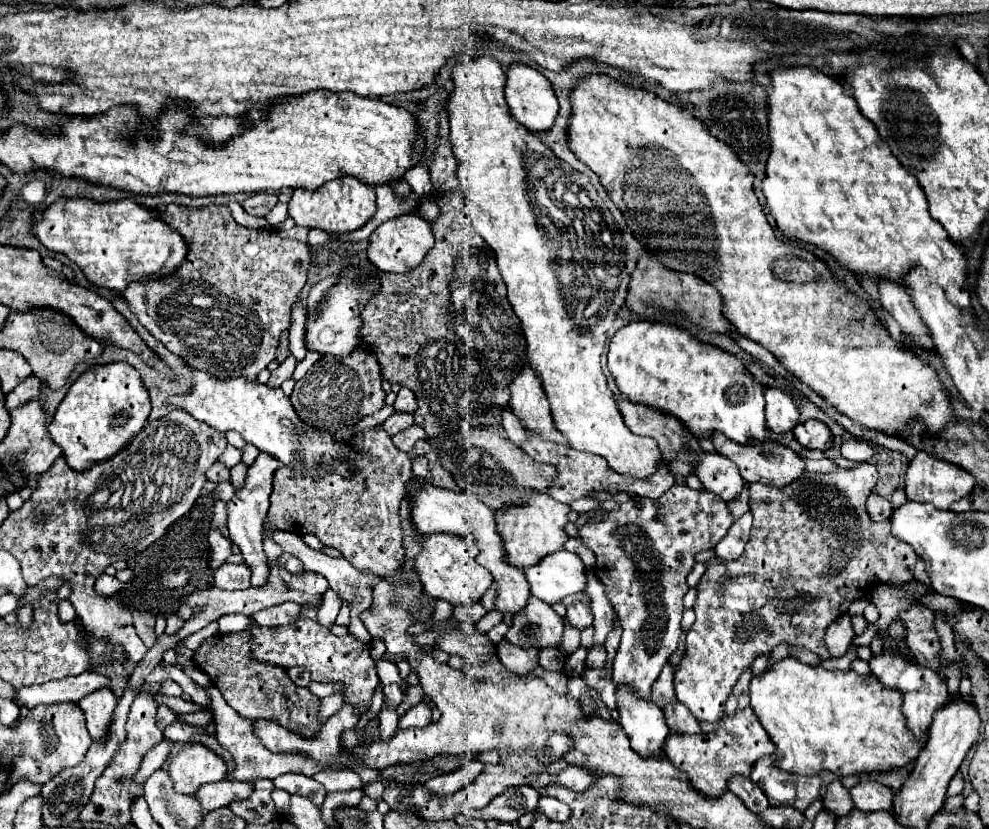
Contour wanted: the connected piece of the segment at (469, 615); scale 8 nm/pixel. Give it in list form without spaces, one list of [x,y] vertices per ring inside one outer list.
[[[473,603],[473,605],[469,605],[469,607],[455,607],[455,609],[453,609],[453,617],[459,619],[461,623],[465,623],[465,621],[477,623],[485,613],[487,613],[487,611],[481,607],[481,603]]]

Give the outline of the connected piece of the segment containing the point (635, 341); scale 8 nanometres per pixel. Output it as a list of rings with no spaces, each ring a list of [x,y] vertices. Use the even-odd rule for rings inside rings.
[[[633,321],[621,327],[611,339],[607,367],[615,379],[615,385],[623,395],[627,395],[629,401],[655,407],[661,413],[679,419],[697,439],[711,437],[715,431],[721,431],[741,445],[767,441],[769,429],[765,425],[763,411],[763,385],[755,381],[755,377],[743,367],[739,357],[713,345],[699,343],[679,327],[651,321]]]

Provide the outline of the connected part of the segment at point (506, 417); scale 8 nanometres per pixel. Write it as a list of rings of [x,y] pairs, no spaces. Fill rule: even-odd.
[[[505,409],[505,413],[503,413],[503,421],[501,421],[501,427],[505,429],[505,433],[507,433],[507,439],[509,441],[513,441],[515,445],[523,445],[527,439],[527,435],[525,435],[525,429],[521,427],[521,423],[515,419],[515,415],[513,415],[513,411],[511,409]]]

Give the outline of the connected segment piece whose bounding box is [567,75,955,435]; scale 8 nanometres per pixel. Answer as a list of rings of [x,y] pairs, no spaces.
[[[589,75],[587,79],[583,79],[571,93],[571,105],[573,105],[573,113],[571,113],[571,121],[569,121],[569,149],[599,177],[599,183],[605,187],[609,199],[617,205],[617,209],[623,213],[625,223],[629,225],[633,237],[643,243],[643,247],[655,255],[667,269],[671,271],[679,271],[679,273],[691,273],[697,275],[705,281],[709,281],[723,297],[723,317],[735,325],[735,329],[739,331],[739,335],[763,345],[767,351],[771,351],[783,365],[787,371],[791,371],[793,375],[797,375],[803,383],[807,383],[813,391],[817,391],[829,405],[833,405],[839,413],[847,415],[853,421],[863,423],[869,429],[877,429],[883,431],[887,435],[895,435],[893,429],[897,429],[899,425],[905,425],[909,421],[923,421],[925,427],[929,431],[935,431],[945,427],[947,423],[955,421],[953,415],[953,407],[949,403],[947,391],[941,385],[935,369],[929,367],[927,359],[923,355],[917,355],[913,351],[909,351],[907,347],[903,347],[901,343],[893,341],[891,335],[887,333],[887,329],[877,321],[873,309],[865,303],[859,301],[859,297],[855,297],[853,293],[849,293],[839,281],[833,281],[831,271],[827,269],[827,265],[819,259],[815,261],[807,261],[807,253],[803,249],[797,247],[789,247],[787,243],[779,241],[775,237],[775,231],[771,229],[767,215],[763,211],[763,205],[759,203],[759,199],[753,193],[753,173],[751,169],[733,153],[733,149],[729,149],[729,145],[717,141],[715,137],[709,135],[709,131],[701,125],[701,121],[697,121],[689,111],[671,105],[659,97],[655,97],[653,93],[641,91],[641,89],[633,89],[625,83],[613,81],[607,75]]]

